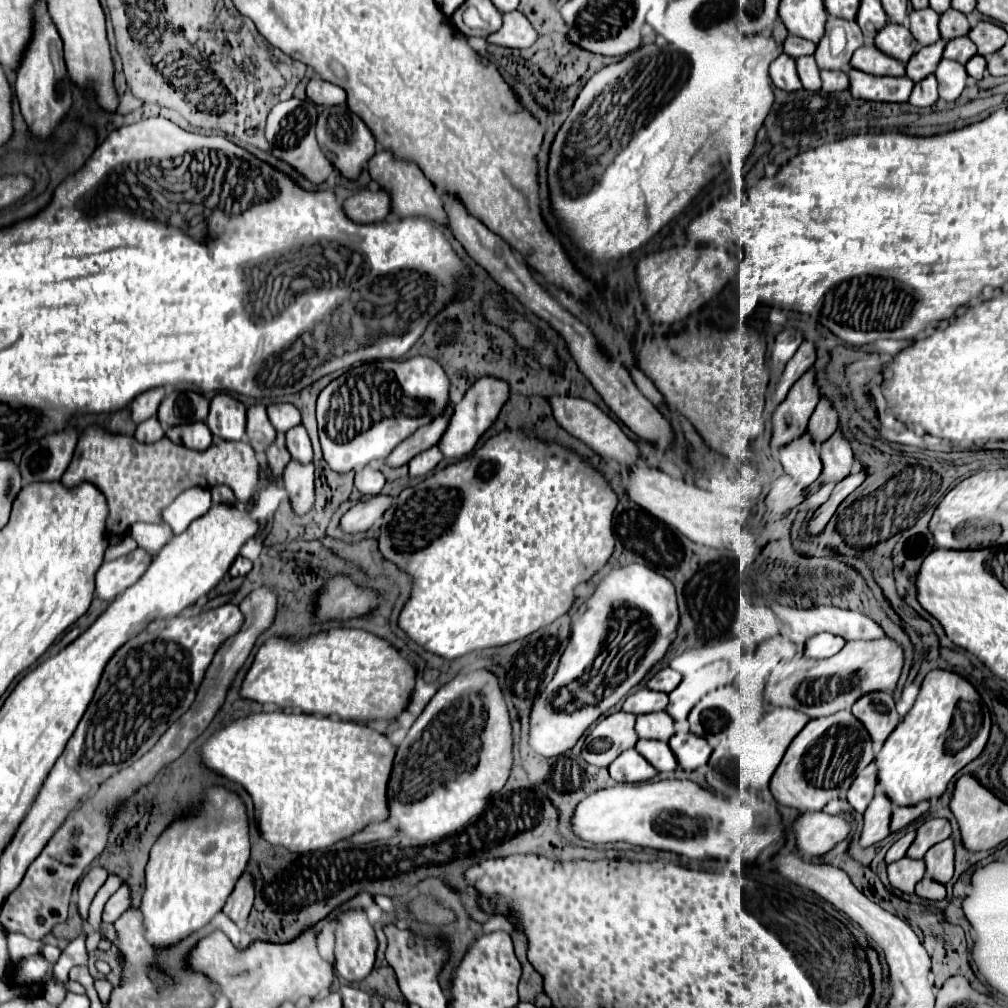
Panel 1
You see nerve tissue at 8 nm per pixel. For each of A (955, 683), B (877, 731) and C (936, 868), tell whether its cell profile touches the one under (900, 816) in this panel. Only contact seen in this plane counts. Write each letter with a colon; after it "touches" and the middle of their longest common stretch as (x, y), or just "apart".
A: touches (912, 805)
B: apart
C: apart

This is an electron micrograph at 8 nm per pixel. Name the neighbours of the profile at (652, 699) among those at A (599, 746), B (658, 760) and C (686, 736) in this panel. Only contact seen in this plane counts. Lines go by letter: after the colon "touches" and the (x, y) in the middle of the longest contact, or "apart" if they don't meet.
A: touches (628, 712)
B: apart
C: apart

